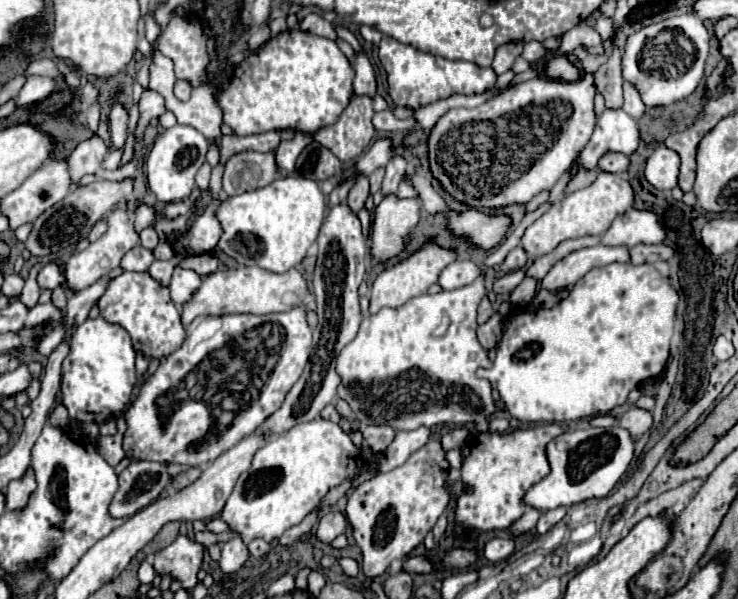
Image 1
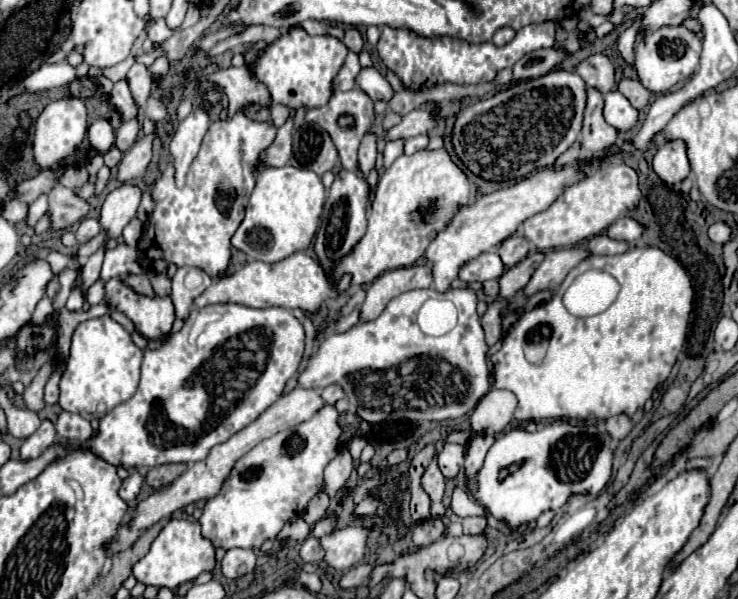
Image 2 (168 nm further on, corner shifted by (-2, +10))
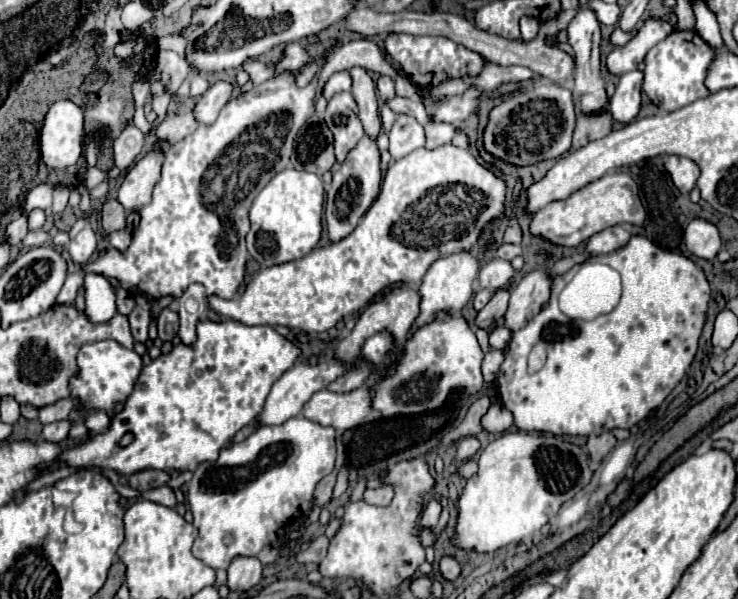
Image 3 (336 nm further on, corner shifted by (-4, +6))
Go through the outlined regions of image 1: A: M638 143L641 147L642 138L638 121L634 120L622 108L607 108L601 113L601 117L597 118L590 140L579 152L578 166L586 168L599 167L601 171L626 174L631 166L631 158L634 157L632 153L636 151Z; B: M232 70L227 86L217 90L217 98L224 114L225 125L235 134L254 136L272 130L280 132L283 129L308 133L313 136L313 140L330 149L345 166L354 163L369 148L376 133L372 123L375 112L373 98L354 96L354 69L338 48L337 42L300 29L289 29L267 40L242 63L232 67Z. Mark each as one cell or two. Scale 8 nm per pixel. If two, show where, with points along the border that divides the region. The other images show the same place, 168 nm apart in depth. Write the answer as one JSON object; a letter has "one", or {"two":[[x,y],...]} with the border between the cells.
{"A":{"two":[[630,158],[623,152],[608,150],[597,161],[597,166]]},"B":{"two":[[353,95],[337,118],[333,122],[319,128],[313,136]]}}

